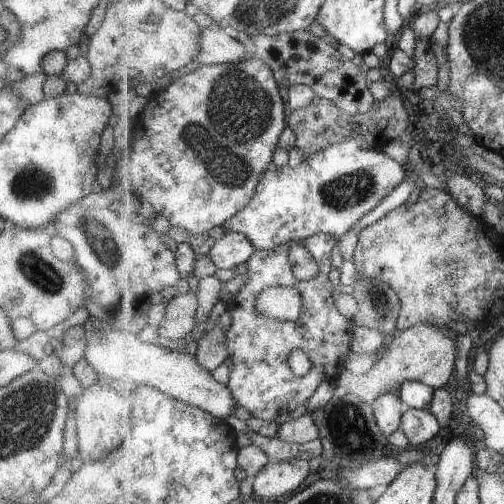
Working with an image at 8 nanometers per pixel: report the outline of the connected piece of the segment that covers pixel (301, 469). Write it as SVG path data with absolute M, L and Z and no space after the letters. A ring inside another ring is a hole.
M287 460L269 462L257 474L253 495L259 500L275 501L275 498L297 490L311 474L311 464L307 460Z

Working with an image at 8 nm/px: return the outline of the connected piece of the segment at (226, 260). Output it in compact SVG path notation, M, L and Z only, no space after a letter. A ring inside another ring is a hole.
M227 232L208 252L208 256L217 269L232 269L239 264L247 263L258 251L243 235Z

